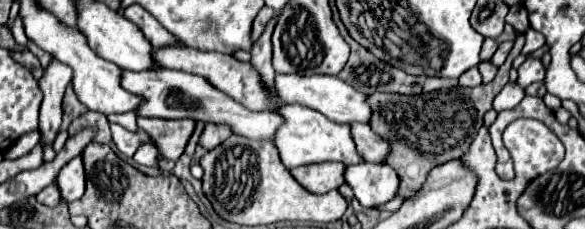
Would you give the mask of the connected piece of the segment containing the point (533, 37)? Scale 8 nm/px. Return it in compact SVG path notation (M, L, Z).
M529 28L529 30L525 32L525 38L527 38L527 42L525 42L525 46L523 46L523 54L535 52L537 48L541 48L541 46L545 44L545 38L543 38L539 32L535 32L533 28Z

